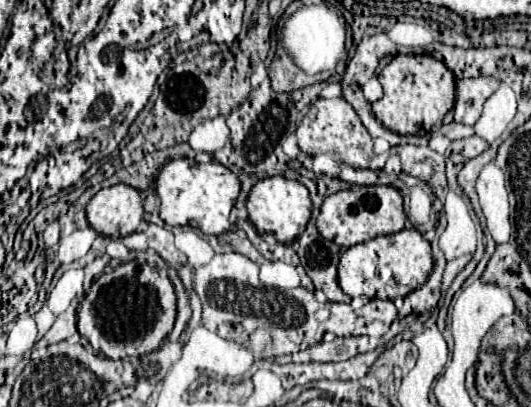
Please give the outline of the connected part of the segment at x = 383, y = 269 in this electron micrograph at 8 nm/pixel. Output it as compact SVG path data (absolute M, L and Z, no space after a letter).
M405 228L391 236L377 236L369 242L347 248L339 260L337 280L347 296L367 296L381 300L405 298L421 288L433 270L431 244L415 228Z

